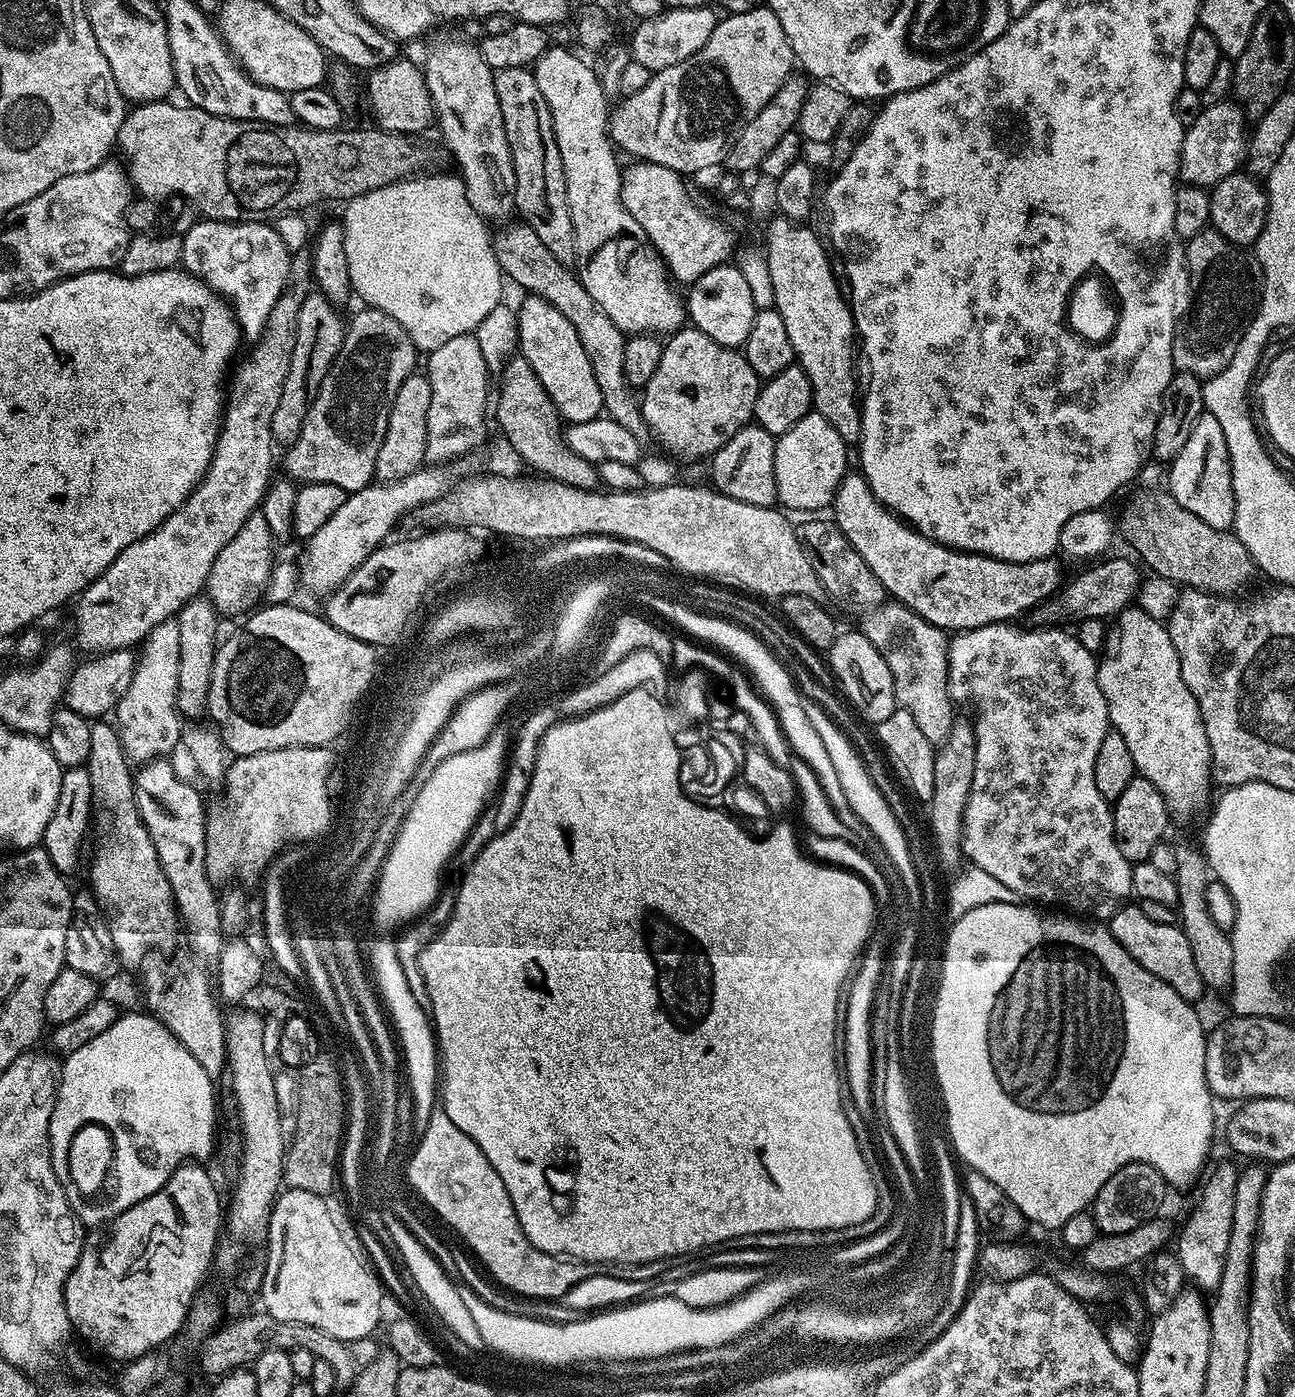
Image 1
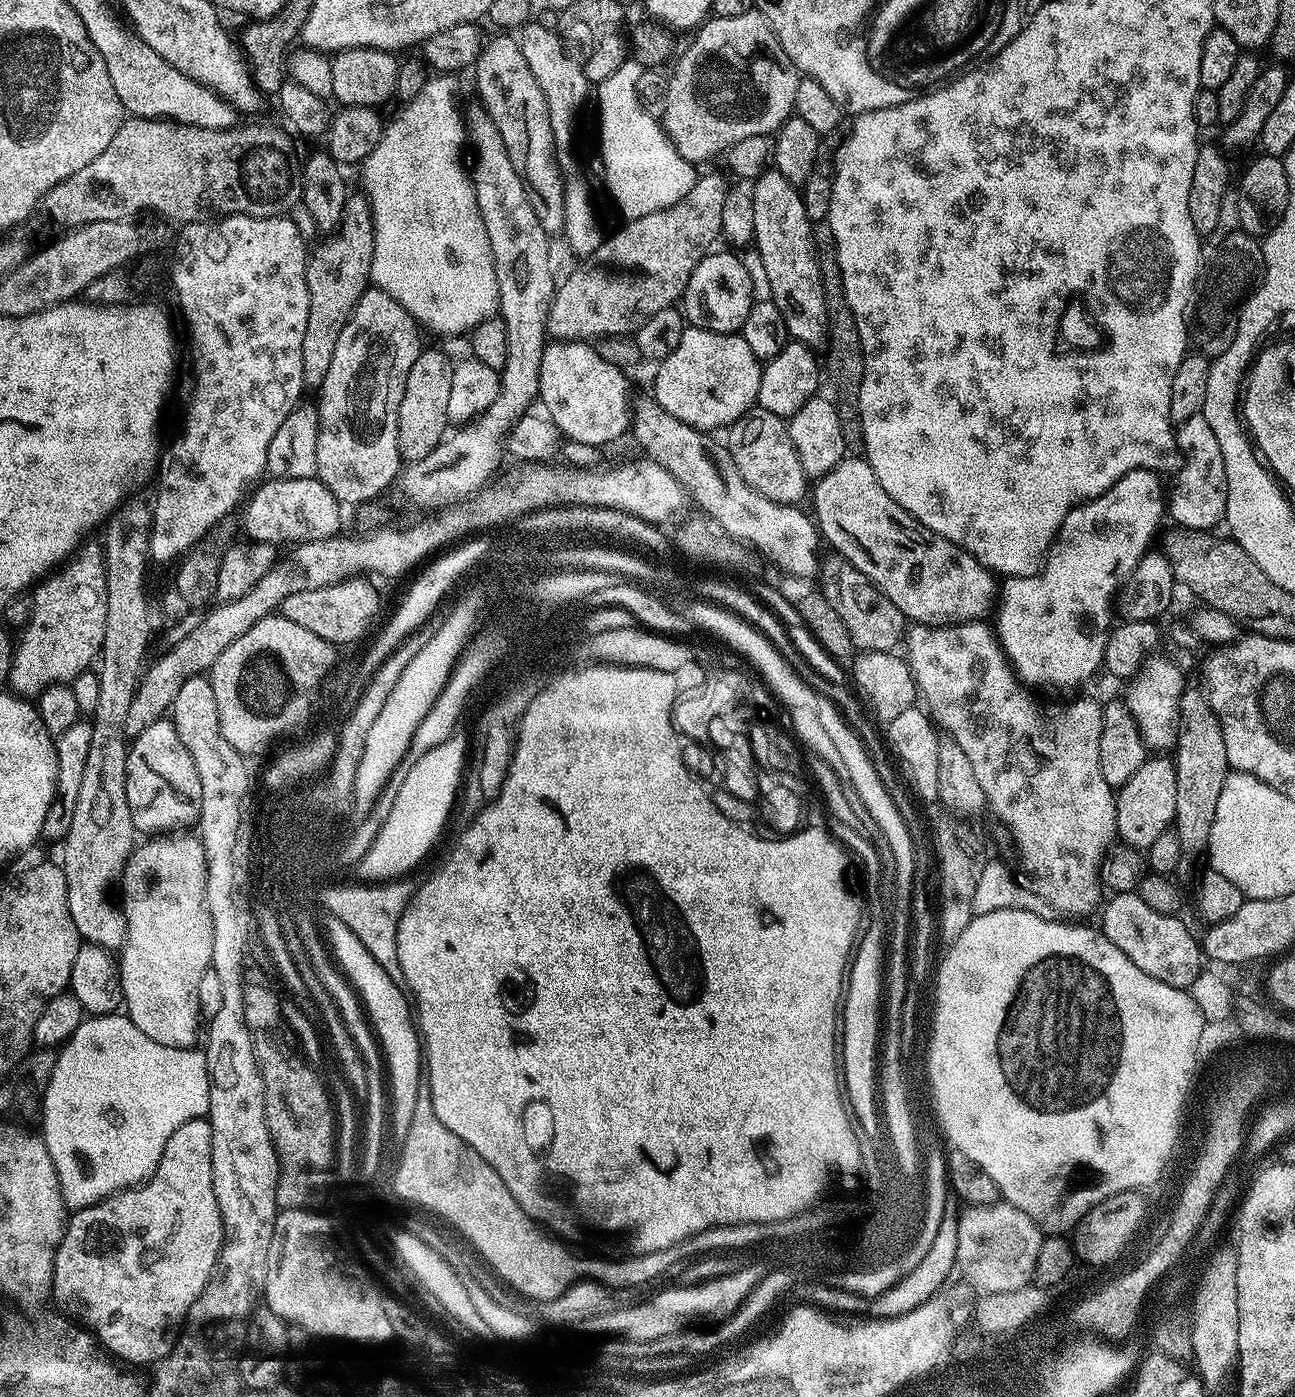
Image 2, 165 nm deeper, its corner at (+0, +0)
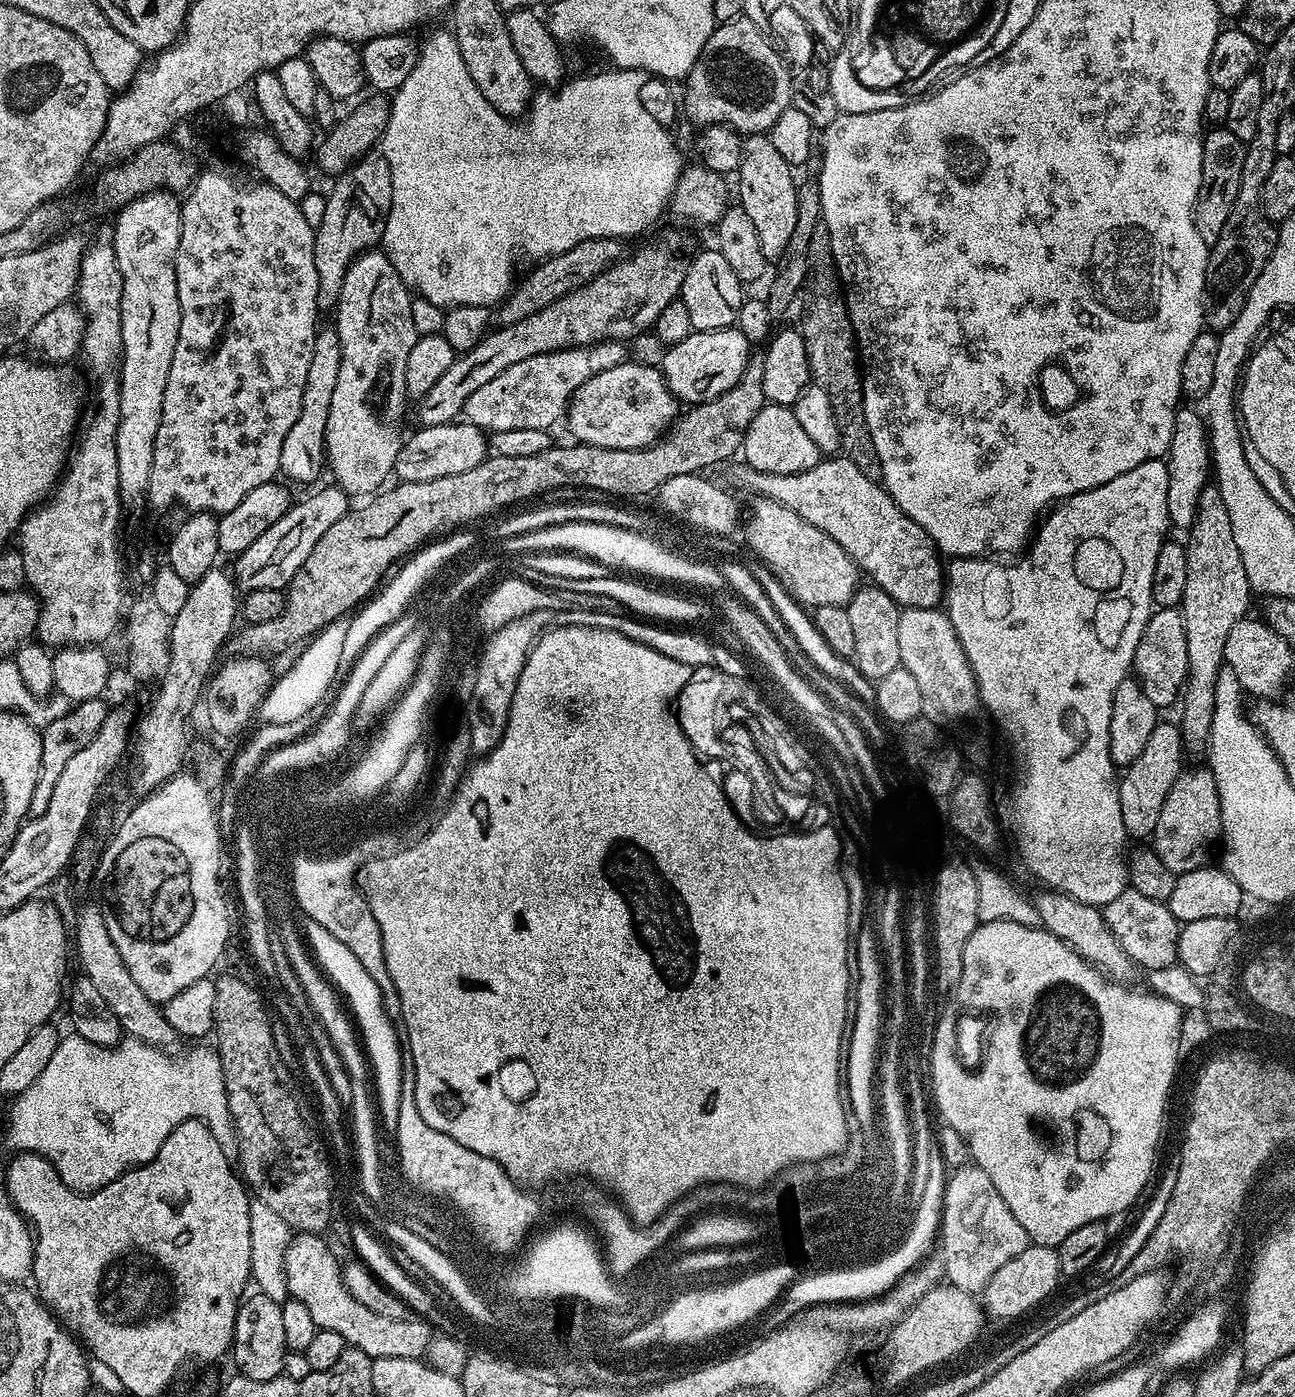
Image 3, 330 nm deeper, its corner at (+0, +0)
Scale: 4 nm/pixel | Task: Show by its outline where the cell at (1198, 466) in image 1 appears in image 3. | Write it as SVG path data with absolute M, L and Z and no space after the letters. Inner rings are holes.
M1177 407L1174 418L1174 438L1168 447L1166 463L1168 466L1168 489L1166 490L1166 510L1168 519L1184 530L1191 529L1198 498L1204 487L1210 483L1212 472L1212 452L1208 449L1208 426L1203 415L1192 408Z

